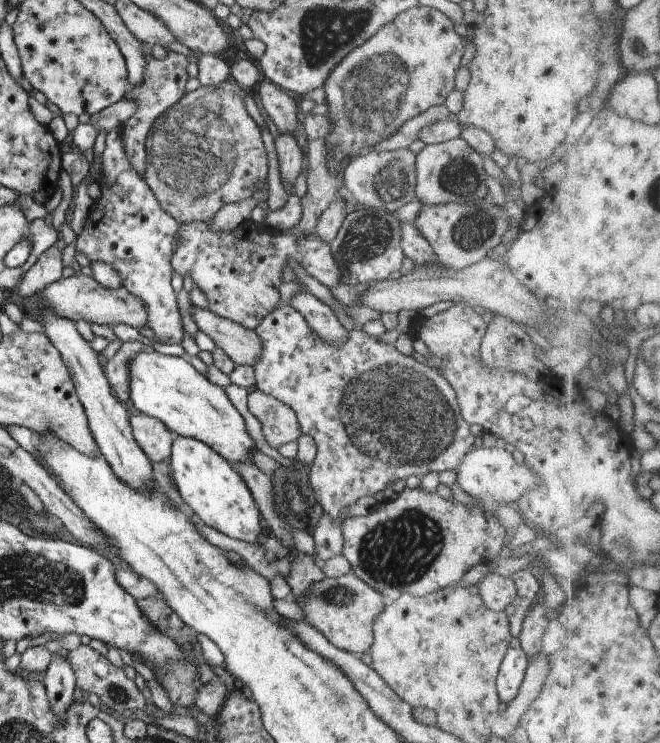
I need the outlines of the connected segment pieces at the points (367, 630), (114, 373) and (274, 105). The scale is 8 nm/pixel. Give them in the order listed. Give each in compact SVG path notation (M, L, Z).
M349 572L331 579L325 577L311 584L298 605L303 612L304 622L319 630L327 642L331 642L339 650L358 656L367 653L371 648L373 620L385 608L386 600L379 592Z
M124 342L109 360L102 361L102 370L116 399L129 398L129 360L142 351L140 342Z
M261 82L257 90L263 112L269 116L279 134L300 134L297 122L297 104L287 91L275 86L272 82Z

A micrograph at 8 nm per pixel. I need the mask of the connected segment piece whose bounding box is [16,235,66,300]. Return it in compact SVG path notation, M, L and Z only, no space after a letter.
M57 235L53 246L39 254L37 260L25 270L16 286L21 298L25 300L61 278L61 254L65 246L63 238Z

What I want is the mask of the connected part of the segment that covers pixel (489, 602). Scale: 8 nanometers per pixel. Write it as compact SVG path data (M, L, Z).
M487 573L479 578L477 591L483 604L492 611L504 611L508 604L513 602L516 595L516 586L509 577L497 573Z

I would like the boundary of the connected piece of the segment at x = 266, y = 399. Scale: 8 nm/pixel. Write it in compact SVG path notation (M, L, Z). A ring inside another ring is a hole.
M255 389L246 396L246 407L259 421L262 437L271 448L277 449L301 436L295 412L277 398Z

